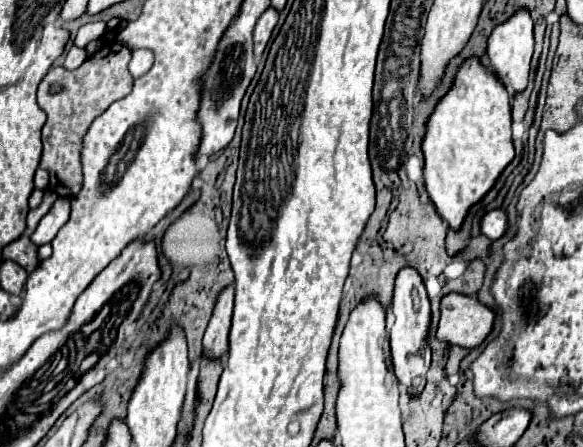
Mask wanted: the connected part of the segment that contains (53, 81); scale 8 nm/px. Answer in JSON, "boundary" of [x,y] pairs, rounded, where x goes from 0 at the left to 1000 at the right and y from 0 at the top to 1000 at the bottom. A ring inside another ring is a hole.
{"boundary":[[[206,94],[175,103],[165,121],[144,134],[130,157],[113,157],[110,148],[89,148],[79,174],[65,192],[65,233],[79,251],[82,268],[72,286],[72,353],[69,376],[86,389],[86,425],[99,438],[127,443],[141,421],[141,398],[134,398],[134,318],[141,295],[154,282],[161,260],[175,255],[192,228],[220,215],[226,206],[226,170],[220,161],[220,139],[226,112]],[[89,192],[103,192],[103,206],[89,206]]]}

